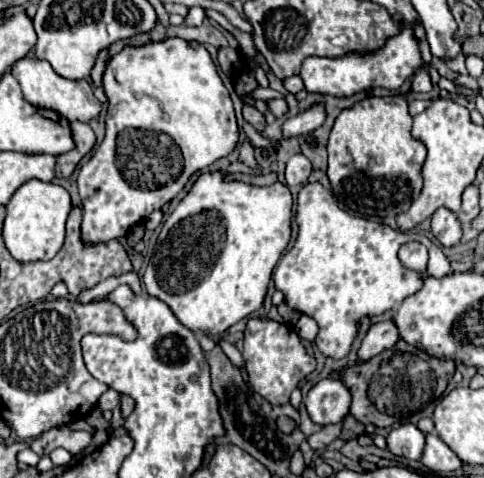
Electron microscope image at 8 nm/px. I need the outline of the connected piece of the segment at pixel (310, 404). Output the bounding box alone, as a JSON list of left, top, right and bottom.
[304,378,350,426]

